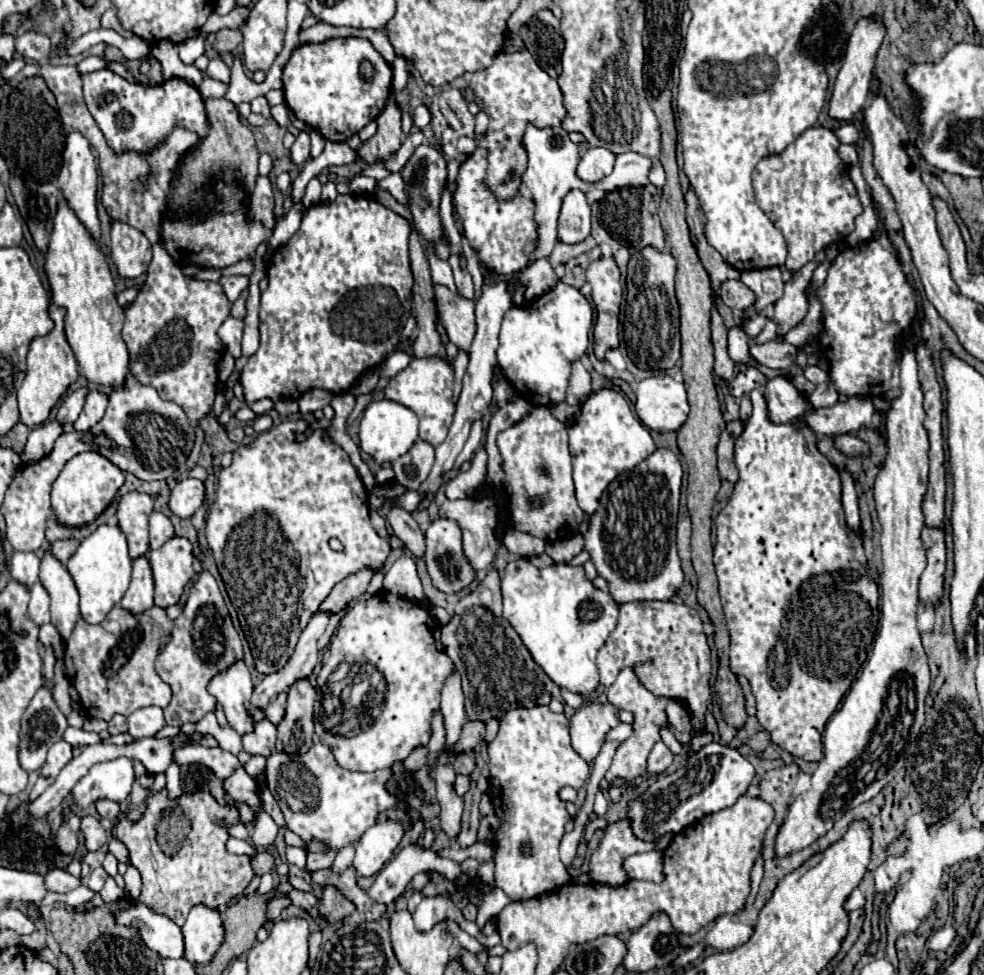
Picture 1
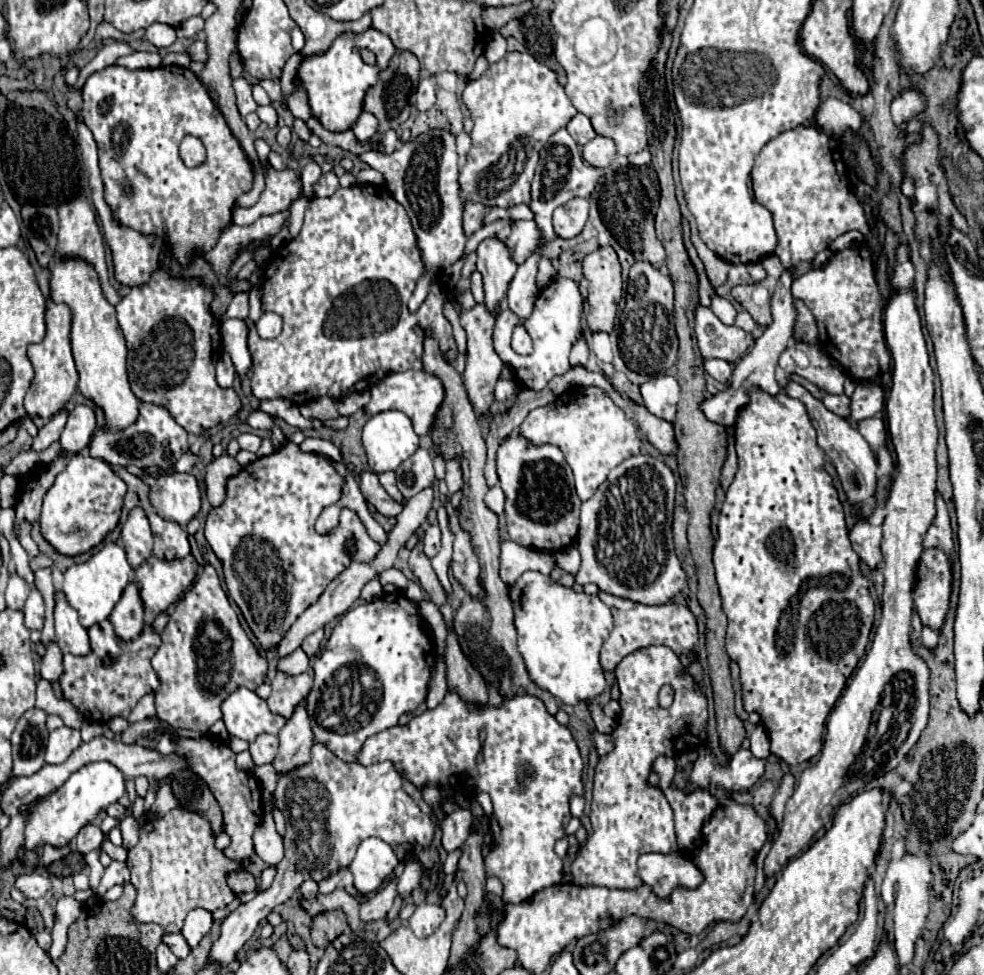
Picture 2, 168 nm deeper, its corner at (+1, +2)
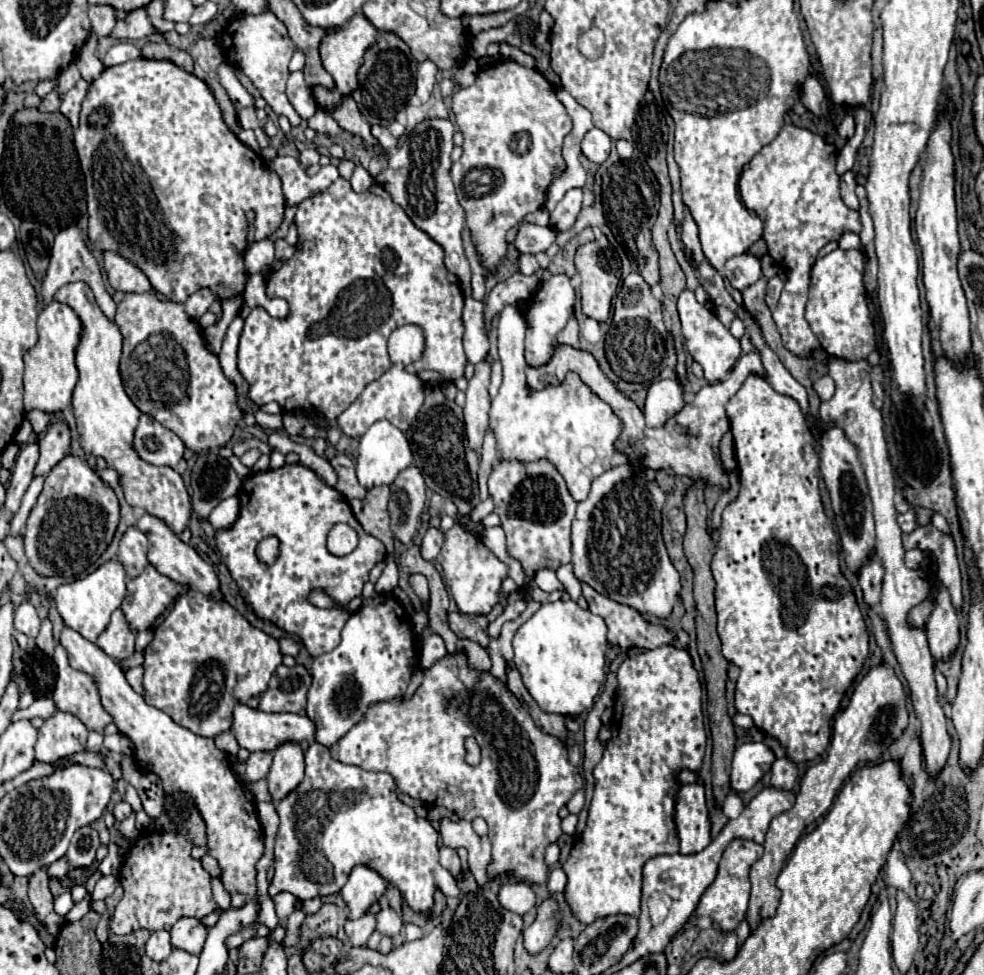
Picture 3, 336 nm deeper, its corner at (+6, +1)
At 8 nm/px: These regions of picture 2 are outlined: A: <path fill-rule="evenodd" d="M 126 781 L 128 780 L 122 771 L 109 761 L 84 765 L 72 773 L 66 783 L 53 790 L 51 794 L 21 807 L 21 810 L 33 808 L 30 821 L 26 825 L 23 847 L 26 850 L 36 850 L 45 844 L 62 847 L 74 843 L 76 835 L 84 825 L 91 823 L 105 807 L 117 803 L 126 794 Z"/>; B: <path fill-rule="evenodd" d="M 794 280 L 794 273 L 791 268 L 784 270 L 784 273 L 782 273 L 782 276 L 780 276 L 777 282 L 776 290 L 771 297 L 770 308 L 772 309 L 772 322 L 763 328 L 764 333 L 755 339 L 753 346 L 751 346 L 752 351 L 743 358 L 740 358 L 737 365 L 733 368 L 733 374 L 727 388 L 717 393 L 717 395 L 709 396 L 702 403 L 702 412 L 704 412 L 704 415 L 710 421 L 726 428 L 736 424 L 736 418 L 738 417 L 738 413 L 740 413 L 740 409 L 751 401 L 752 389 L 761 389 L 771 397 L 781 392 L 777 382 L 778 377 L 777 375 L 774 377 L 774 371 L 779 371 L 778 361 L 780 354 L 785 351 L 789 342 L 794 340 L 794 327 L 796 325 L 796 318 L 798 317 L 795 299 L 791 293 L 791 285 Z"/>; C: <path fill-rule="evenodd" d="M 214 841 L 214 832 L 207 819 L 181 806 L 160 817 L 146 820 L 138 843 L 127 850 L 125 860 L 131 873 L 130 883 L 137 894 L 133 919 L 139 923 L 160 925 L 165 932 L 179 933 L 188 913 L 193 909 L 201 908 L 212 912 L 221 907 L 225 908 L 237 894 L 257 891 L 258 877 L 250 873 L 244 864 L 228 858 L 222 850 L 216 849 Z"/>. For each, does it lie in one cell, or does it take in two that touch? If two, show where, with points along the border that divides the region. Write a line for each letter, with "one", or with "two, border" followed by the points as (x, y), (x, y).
A: one
B: one
C: two, border (245, 868), (232, 872), (227, 877), (227, 885), (236, 894)

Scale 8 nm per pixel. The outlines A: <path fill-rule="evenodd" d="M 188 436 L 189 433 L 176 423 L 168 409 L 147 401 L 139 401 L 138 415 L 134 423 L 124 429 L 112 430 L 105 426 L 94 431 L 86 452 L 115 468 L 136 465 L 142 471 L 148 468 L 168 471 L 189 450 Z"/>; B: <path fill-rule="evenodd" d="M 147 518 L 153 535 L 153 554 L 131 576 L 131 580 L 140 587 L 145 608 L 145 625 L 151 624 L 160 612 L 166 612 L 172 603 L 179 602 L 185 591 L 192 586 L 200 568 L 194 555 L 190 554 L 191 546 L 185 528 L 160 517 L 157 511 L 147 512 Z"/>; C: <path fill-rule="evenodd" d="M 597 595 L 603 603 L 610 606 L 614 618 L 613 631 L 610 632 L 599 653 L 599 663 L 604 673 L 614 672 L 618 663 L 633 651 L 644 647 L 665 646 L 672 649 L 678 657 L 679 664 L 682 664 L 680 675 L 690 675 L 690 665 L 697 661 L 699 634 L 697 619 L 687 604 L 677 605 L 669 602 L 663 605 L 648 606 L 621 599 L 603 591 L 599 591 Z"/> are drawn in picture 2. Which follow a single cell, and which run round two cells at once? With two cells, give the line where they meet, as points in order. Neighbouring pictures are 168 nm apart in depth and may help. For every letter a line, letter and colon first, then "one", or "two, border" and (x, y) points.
A: one
B: two, border (153, 554), (162, 558), (183, 557), (189, 554)
C: one

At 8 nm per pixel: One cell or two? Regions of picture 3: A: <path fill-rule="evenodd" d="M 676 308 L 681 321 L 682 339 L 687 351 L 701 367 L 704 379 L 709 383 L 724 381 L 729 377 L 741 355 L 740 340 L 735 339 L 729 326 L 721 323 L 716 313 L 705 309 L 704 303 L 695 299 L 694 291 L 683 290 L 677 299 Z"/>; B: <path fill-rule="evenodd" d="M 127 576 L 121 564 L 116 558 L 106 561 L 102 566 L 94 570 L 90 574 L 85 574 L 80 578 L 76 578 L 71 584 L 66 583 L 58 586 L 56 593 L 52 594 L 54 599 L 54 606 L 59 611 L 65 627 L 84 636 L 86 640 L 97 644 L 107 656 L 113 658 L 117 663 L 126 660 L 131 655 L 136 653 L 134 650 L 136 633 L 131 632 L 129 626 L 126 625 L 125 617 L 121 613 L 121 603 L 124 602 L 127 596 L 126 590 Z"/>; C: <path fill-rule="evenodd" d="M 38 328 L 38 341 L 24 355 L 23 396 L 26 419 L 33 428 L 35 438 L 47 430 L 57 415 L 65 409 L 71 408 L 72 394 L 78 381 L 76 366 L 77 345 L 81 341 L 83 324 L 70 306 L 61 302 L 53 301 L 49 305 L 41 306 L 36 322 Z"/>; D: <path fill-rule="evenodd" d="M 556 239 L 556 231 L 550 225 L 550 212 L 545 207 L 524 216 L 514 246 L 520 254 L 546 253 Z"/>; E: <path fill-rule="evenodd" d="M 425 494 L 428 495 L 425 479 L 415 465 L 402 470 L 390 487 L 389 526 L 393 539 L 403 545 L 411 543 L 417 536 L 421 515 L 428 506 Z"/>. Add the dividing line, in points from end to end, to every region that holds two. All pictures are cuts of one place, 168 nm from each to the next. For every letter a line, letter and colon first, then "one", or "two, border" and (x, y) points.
A: one
B: two, border (119, 609), (110, 616), (106, 628), (93, 642)
C: two, border (26, 412), (31, 409), (41, 409), (51, 412), (55, 416)
D: two, border (522, 222), (529, 221), (539, 225), (550, 225)
E: one

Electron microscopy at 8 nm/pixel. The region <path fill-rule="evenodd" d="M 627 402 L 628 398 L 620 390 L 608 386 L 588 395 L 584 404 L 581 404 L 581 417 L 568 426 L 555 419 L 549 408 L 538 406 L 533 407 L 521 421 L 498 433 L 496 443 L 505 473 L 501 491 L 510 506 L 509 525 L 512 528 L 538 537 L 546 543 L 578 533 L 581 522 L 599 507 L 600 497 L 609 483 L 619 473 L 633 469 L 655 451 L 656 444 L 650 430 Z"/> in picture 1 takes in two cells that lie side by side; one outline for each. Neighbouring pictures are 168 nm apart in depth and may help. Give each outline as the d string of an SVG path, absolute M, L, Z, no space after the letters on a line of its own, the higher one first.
M614 387L588 395L581 404L581 417L568 425L568 447L577 504L589 516L599 507L600 497L619 473L633 469L656 449L650 430L629 406L628 398Z
M546 406L533 407L521 421L499 432L496 440L503 459L502 468L505 479L501 491L510 506L509 525L517 531L538 537L546 543L578 533L581 522L587 518L586 513L577 504L568 447L568 426L551 414L552 412Z

